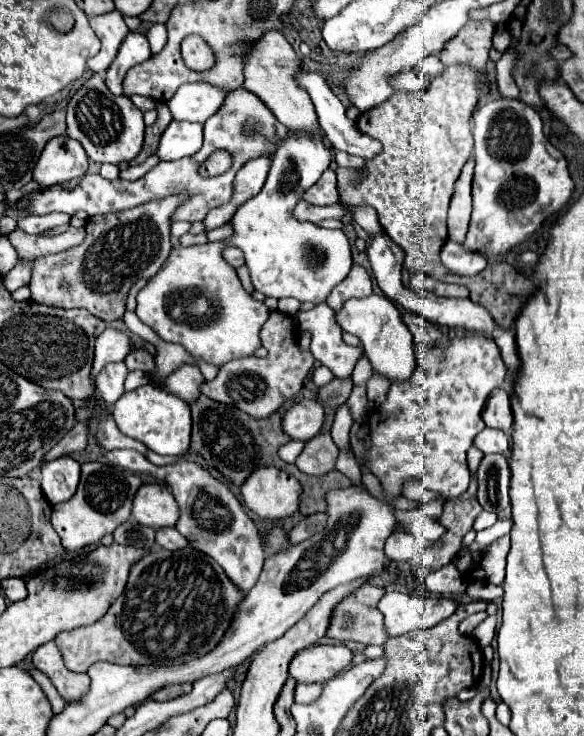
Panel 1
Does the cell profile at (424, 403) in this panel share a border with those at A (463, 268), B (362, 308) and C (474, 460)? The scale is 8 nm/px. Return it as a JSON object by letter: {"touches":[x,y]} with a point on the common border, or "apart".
{"A":"apart","B":{"touches":[414,368]},"C":{"touches":[467,463]}}

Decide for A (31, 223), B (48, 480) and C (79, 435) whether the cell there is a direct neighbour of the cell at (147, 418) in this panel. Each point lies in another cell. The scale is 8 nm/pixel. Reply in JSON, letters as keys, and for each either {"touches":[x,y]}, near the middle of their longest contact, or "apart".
{"A":"apart","B":"apart","C":"apart"}

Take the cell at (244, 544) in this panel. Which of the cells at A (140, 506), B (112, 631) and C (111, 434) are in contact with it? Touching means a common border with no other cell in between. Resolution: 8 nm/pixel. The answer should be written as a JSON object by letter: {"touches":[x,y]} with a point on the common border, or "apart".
{"A":{"touches":[174,499]},"B":{"touches":[220,567]},"C":{"touches":[127,448]}}

